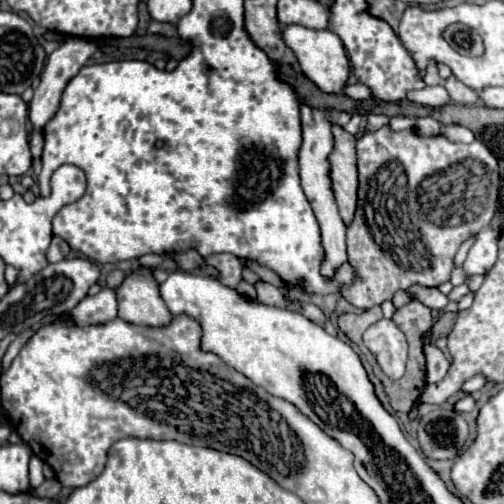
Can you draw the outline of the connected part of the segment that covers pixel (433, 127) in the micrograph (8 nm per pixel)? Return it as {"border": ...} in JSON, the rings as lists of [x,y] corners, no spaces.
{"border":[[[417,118],[415,122],[415,132],[419,136],[437,136],[439,134],[439,122],[433,118]]]}

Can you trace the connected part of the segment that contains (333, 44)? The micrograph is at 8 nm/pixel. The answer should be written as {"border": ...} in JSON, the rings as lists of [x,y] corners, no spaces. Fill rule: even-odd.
{"border":[[[289,24],[281,30],[281,36],[283,36],[285,44],[297,56],[303,74],[311,82],[315,82],[323,92],[341,92],[343,90],[347,76],[349,76],[349,60],[347,60],[345,48],[337,34],[333,34],[331,30],[313,30],[313,28]]]}

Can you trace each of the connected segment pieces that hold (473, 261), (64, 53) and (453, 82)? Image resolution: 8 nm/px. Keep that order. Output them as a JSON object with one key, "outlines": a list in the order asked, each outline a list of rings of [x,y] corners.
{"outlines":[[[[485,226],[477,234],[477,238],[467,254],[467,260],[463,264],[463,270],[467,276],[473,276],[473,274],[483,276],[493,268],[493,264],[497,260],[497,240],[499,240],[499,232],[493,230],[491,226]]],[[[69,38],[69,40],[65,40],[53,54],[49,54],[47,64],[45,64],[45,70],[43,70],[43,74],[41,74],[41,84],[39,84],[39,88],[35,90],[35,96],[33,96],[33,100],[31,100],[31,104],[29,104],[29,120],[31,120],[31,124],[33,124],[33,128],[35,128],[37,132],[43,132],[45,124],[55,116],[55,112],[57,112],[57,108],[59,108],[59,104],[61,104],[61,94],[63,94],[67,82],[85,66],[85,62],[91,58],[91,54],[93,54],[95,50],[97,50],[97,46],[95,46],[95,42],[91,42],[91,40]]],[[[449,78],[445,82],[445,88],[447,88],[447,92],[449,92],[449,96],[451,96],[451,100],[455,104],[473,106],[477,102],[477,92],[471,90],[471,88],[467,88],[465,84],[461,84],[457,78]]]]}

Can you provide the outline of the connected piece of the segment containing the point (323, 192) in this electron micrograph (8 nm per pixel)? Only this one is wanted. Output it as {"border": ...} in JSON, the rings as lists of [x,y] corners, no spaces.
{"border":[[[301,104],[301,126],[303,126],[303,144],[299,148],[299,168],[301,168],[301,186],[303,192],[313,206],[313,212],[321,224],[321,238],[323,238],[323,264],[321,264],[321,276],[331,280],[341,264],[347,262],[347,250],[345,250],[345,224],[337,212],[337,204],[331,190],[331,178],[329,178],[329,162],[327,156],[333,150],[333,134],[331,134],[331,120],[325,110],[313,110],[305,104]]]}

